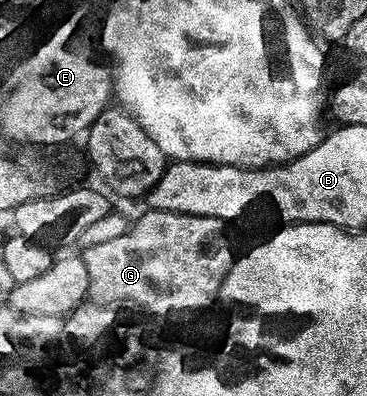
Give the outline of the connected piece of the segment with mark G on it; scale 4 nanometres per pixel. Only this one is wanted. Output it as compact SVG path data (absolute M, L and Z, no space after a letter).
M148 208L132 220L123 235L82 250L88 267L90 296L99 303L128 301L157 317L199 313L220 300L223 280L235 262L232 226L209 215Z

